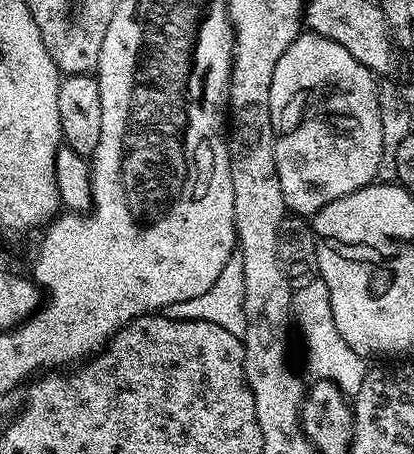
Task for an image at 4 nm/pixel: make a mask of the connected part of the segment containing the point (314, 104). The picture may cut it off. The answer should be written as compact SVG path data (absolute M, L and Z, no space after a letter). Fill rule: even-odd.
M300 33L281 53L269 85L269 109L275 130L275 164L288 212L314 217L329 201L345 197L376 182L384 157L381 113L377 105L376 76L345 45L314 33Z

